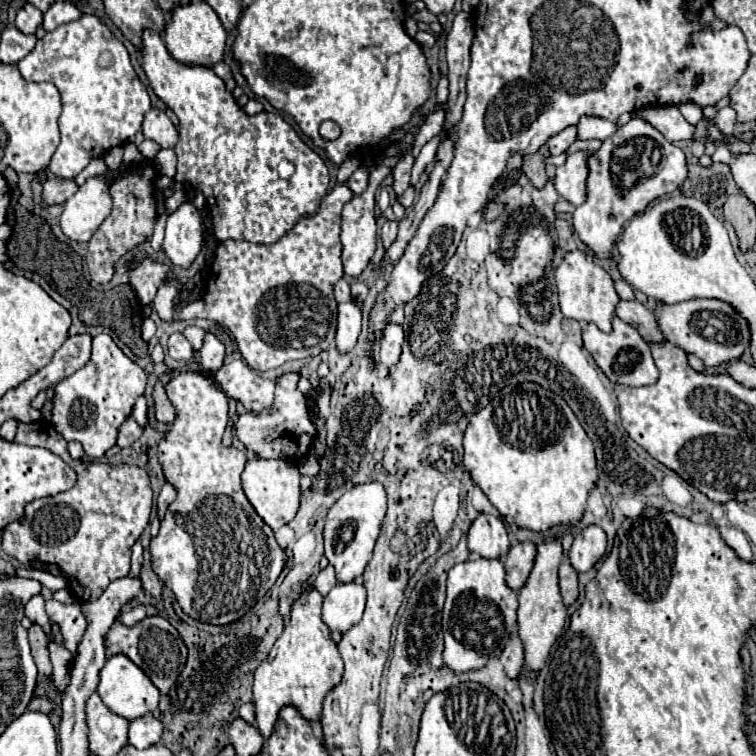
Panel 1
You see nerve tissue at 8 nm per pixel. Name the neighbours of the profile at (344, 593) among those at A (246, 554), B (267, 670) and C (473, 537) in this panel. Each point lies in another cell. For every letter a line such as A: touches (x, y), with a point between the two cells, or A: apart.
A: apart
B: touches (322, 619)
C: apart

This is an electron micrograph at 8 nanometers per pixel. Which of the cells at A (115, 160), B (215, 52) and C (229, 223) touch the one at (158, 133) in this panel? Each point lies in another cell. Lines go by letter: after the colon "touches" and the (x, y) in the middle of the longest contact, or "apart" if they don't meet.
A: apart
B: apart
C: touches (178, 137)

